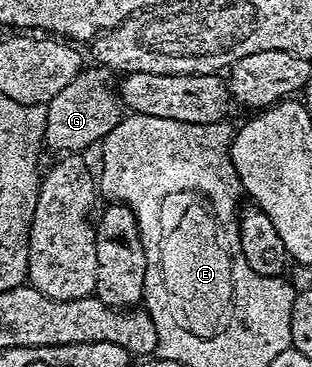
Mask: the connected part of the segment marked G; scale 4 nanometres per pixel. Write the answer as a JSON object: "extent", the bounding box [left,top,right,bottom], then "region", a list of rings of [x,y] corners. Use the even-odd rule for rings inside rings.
{"extent":[44,66,122,154],"region":[[[88,66],[77,74],[74,82],[70,82],[70,86],[66,86],[60,93],[54,94],[54,98],[46,106],[48,113],[46,114],[44,142],[49,149],[52,147],[56,154],[83,153],[84,148],[90,147],[91,144],[99,145],[104,137],[110,134],[110,130],[114,130],[114,126],[118,126],[118,122],[122,119],[122,101],[117,89],[113,85],[112,88],[108,85],[112,76],[113,73],[103,66]]]}

